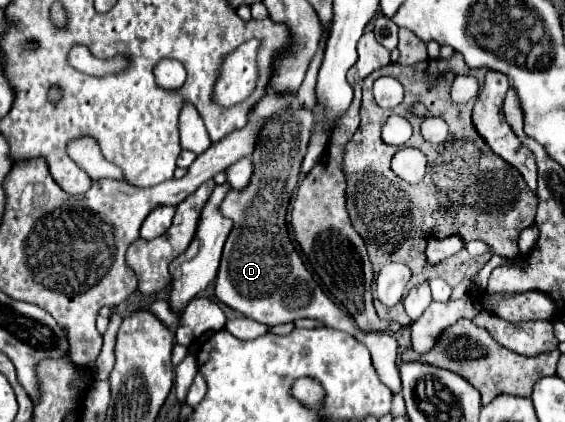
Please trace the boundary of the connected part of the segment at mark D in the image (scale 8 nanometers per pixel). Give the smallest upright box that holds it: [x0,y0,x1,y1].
[215,106,401,394]

